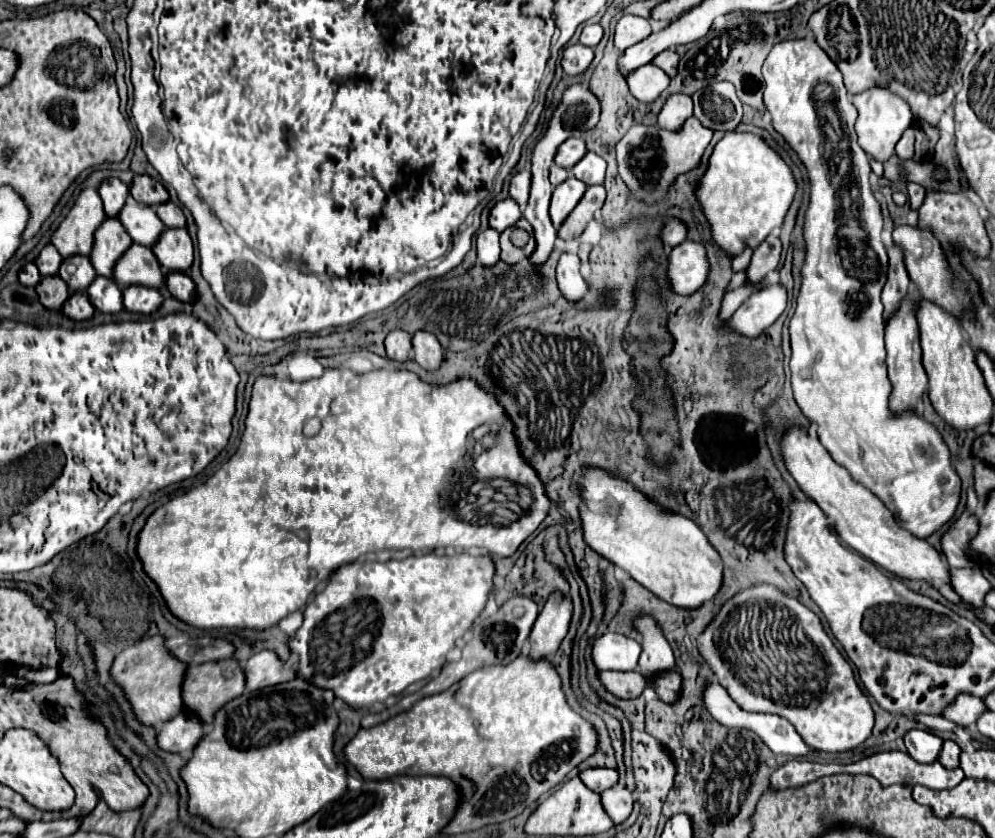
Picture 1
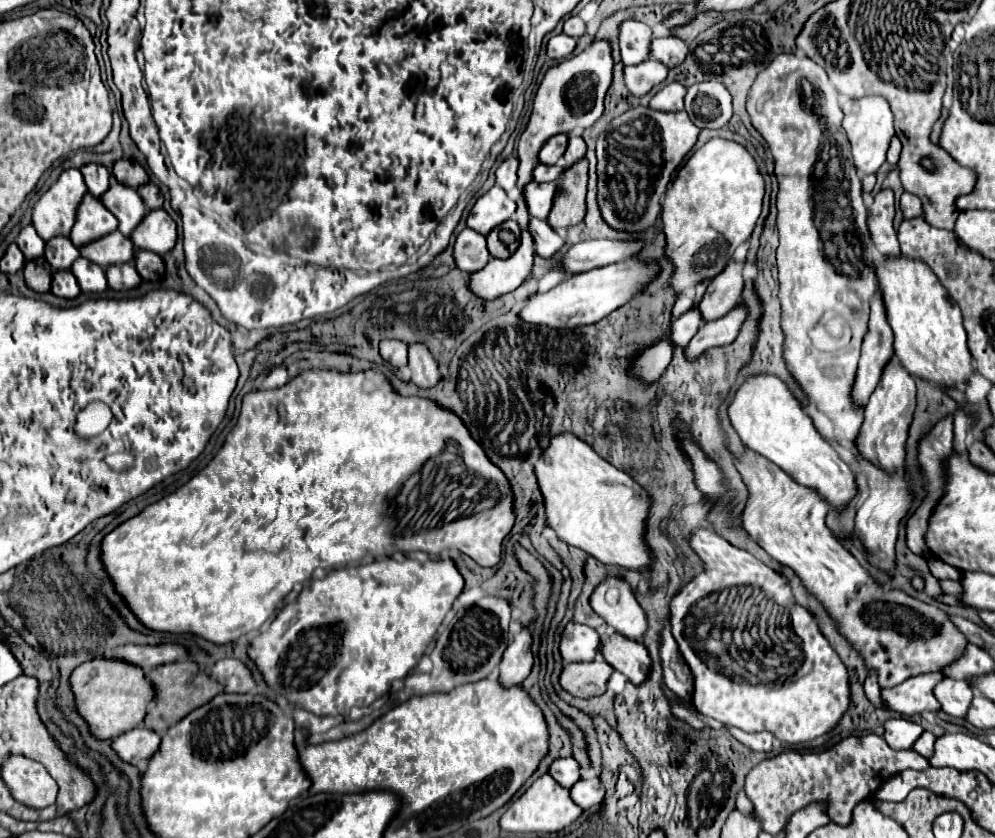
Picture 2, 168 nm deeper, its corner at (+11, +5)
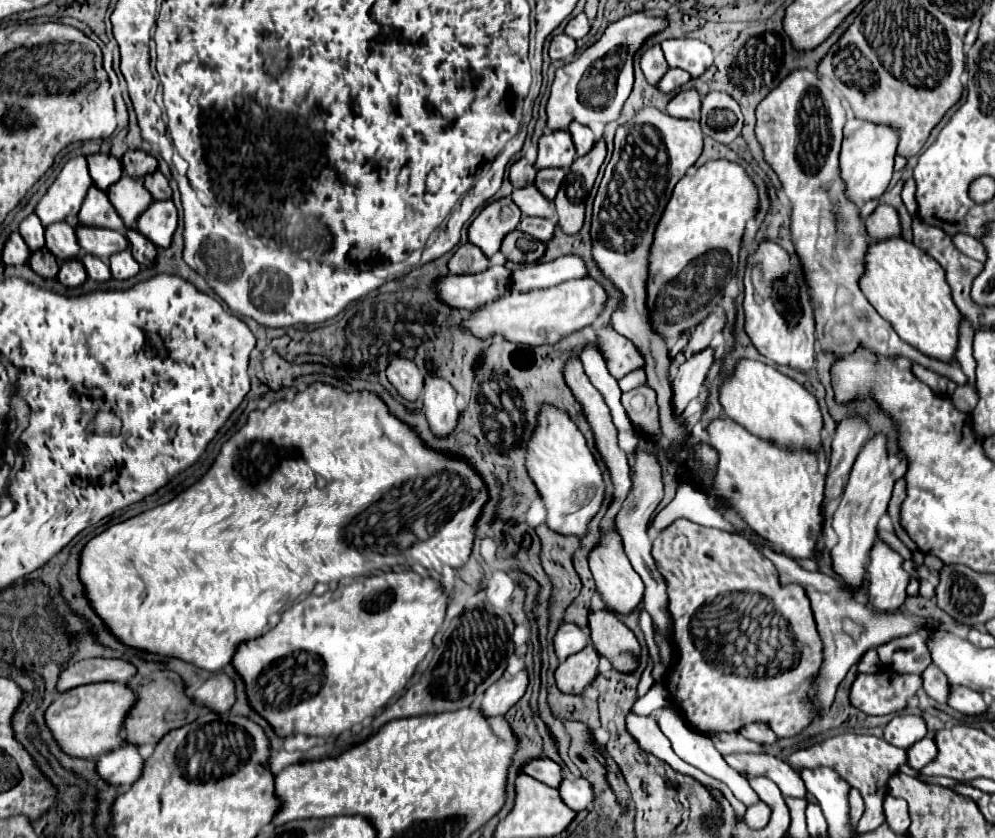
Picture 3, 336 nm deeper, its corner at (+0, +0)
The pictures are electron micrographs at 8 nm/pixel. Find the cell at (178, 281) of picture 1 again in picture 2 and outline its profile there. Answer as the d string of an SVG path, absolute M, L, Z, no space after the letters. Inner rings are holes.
M136 249L134 253L134 267L142 275L142 279L160 279L164 273L164 261L160 255L144 249Z

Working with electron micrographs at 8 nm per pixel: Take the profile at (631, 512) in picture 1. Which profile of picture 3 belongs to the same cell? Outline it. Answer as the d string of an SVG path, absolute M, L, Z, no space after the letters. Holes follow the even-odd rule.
M553 406L541 410L535 436L529 442L527 470L547 508L547 526L563 536L587 536L589 524L597 518L605 502L603 470L575 422Z

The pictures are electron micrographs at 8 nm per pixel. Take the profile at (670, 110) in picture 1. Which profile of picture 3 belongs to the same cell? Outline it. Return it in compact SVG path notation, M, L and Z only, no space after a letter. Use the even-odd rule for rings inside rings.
M681 90L667 104L667 112L669 116L675 118L699 120L699 106L701 106L701 96L697 90Z

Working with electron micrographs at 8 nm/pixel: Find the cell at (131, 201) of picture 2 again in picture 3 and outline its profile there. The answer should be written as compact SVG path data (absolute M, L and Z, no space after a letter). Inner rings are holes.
M123 174L121 180L107 190L107 196L129 230L135 228L139 216L153 204L153 198L143 182L127 174Z

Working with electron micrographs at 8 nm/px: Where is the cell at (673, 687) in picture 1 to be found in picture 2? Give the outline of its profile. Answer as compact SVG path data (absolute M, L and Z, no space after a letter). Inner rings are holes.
M620 633L614 635L600 635L600 655L612 665L616 671L624 673L628 681L640 683L648 675L650 657L642 643L622 637Z

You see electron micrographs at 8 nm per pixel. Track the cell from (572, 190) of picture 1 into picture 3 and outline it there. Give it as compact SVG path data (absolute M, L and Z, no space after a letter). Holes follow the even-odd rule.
M535 184L519 188L519 190L513 190L511 198L523 210L525 216L539 216L539 218L551 218L553 216L551 200L543 198L543 194L539 194Z

